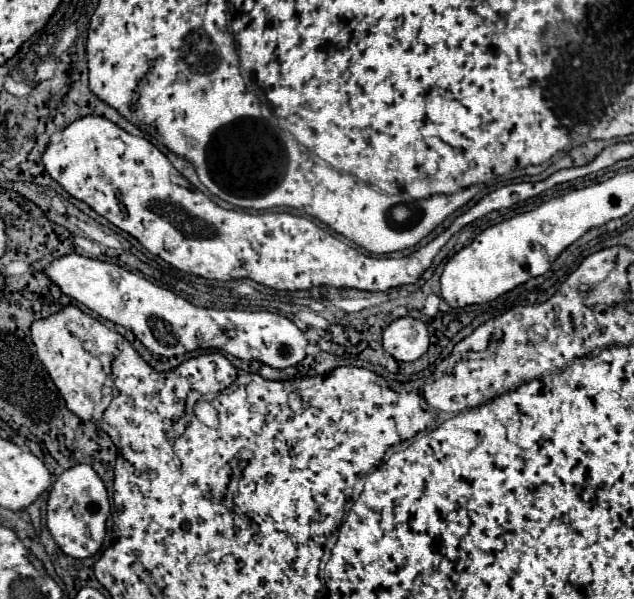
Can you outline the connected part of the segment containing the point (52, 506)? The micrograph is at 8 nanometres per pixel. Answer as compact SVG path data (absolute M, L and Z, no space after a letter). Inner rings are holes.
M74 465L74 469L66 469L66 473L62 473L56 479L48 497L46 525L56 545L68 557L86 559L100 551L106 535L108 515L110 515L108 491L98 473L90 465Z

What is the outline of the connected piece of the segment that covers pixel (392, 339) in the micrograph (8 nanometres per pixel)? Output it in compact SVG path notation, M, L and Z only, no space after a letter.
M402 317L384 329L384 349L396 361L416 361L428 351L428 329L422 321Z

